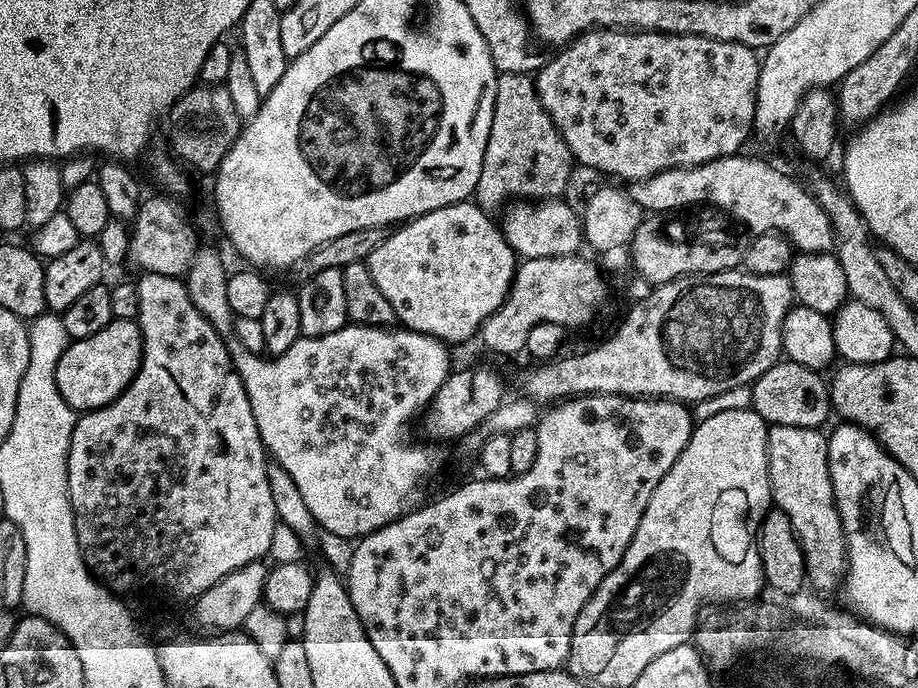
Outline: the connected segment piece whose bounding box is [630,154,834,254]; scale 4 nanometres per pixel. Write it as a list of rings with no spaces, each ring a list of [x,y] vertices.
[[[745,154],[723,156],[693,168],[671,168],[649,180],[631,185],[634,202],[648,214],[668,214],[671,208],[688,208],[691,204],[712,203],[741,220],[752,234],[775,232],[783,234],[797,253],[833,251],[834,234],[826,210],[796,180],[779,172],[764,160],[751,160]]]

